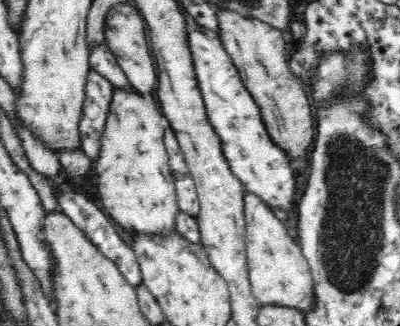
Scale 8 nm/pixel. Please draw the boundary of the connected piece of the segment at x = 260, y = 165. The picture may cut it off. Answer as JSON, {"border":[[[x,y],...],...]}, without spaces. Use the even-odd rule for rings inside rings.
{"border":[[[195,30],[188,32],[188,43],[207,118],[217,133],[231,172],[243,183],[244,190],[259,196],[269,207],[282,209],[287,213],[295,211],[292,196],[296,192],[297,173],[289,166],[286,152],[268,135],[260,108],[243,84],[220,37],[210,38],[202,31]]]}

